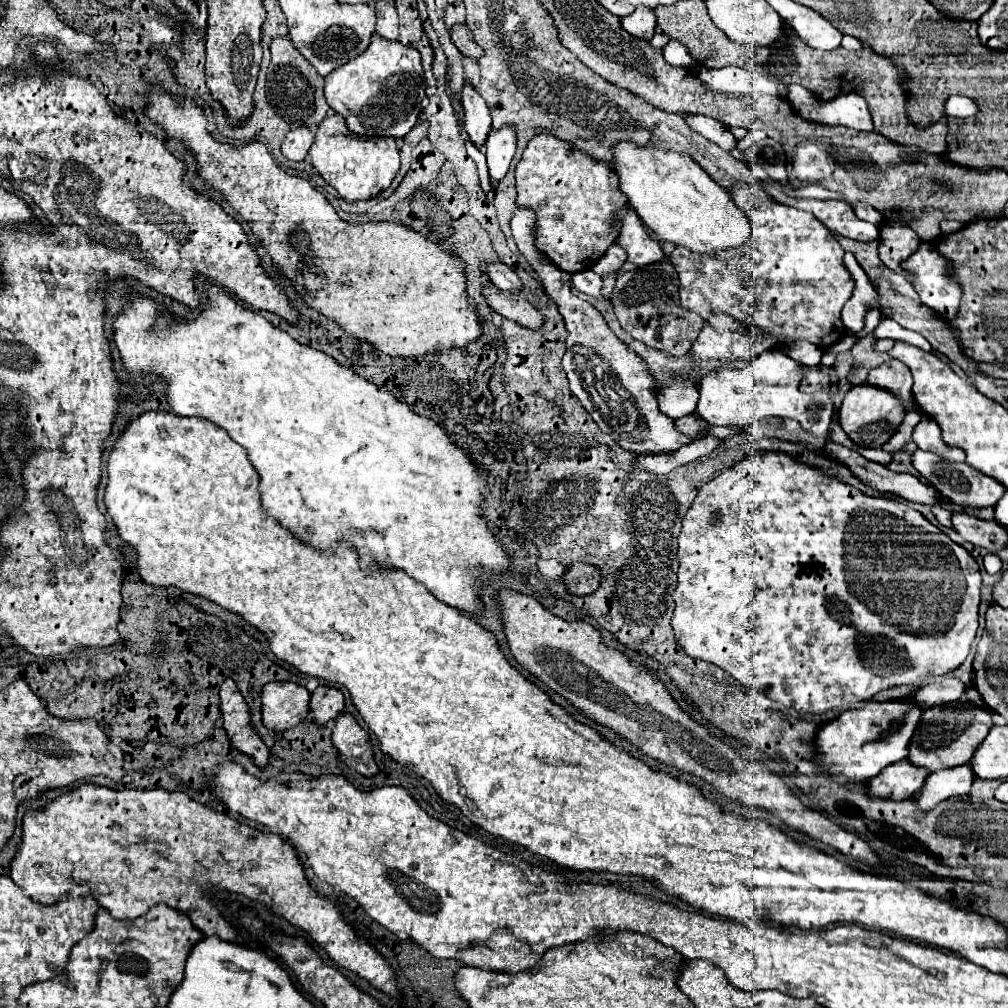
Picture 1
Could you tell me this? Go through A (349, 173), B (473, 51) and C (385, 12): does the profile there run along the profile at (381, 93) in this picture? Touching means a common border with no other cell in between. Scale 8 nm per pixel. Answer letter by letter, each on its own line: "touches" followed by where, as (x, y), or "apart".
A: touches (357, 134)
B: apart
C: touches (384, 37)

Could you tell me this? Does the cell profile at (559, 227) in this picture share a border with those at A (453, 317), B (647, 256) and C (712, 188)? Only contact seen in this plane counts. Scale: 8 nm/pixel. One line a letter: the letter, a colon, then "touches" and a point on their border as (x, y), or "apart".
A: apart
B: touches (619, 221)
C: touches (618, 184)

